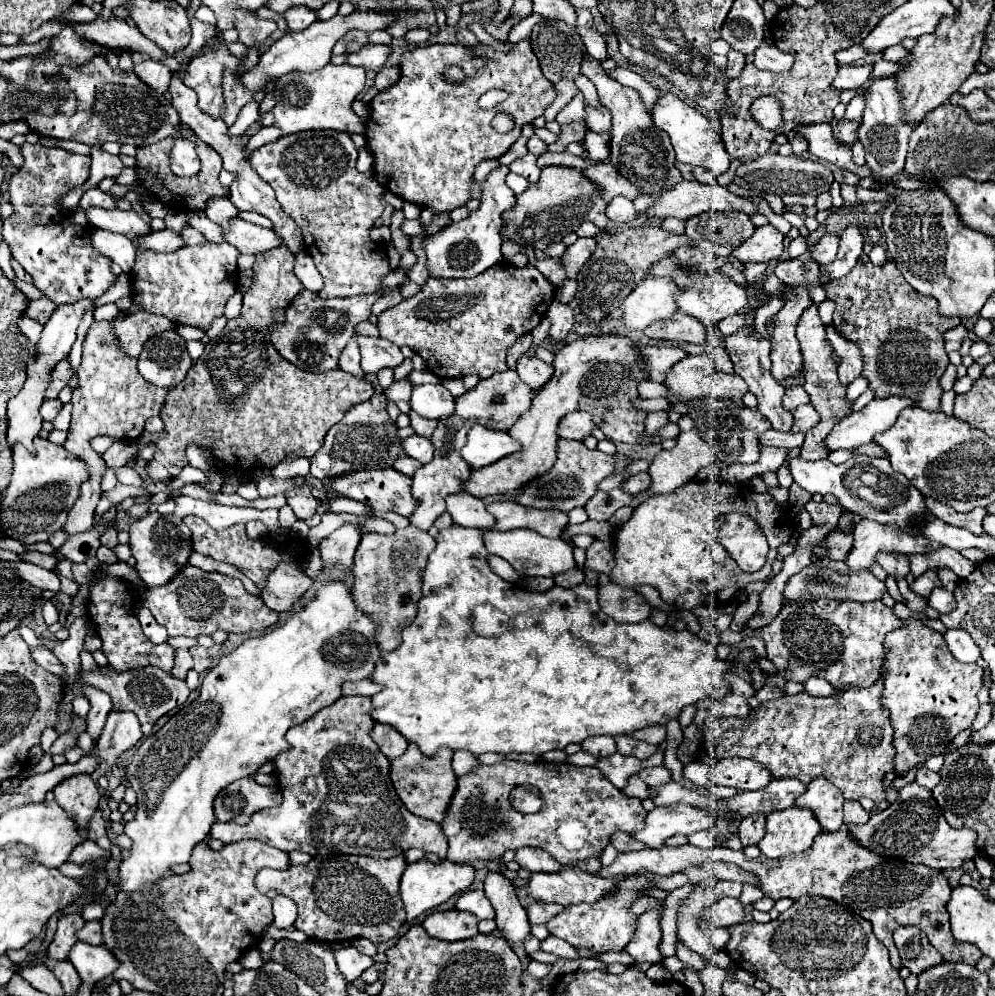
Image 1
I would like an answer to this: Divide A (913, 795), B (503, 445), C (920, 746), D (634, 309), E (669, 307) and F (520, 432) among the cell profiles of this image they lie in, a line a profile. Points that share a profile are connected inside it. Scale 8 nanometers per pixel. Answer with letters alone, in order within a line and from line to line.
A
B
C
D E
F

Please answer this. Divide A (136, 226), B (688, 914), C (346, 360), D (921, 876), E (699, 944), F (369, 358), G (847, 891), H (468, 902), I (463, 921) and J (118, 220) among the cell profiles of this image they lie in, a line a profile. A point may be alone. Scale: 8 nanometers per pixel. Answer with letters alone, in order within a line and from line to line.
A J
B E
C
D G
F
H
I

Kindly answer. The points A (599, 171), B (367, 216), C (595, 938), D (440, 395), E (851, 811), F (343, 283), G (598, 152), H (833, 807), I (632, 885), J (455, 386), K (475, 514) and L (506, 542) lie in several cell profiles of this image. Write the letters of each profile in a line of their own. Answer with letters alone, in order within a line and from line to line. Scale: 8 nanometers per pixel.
A
B F
C I
D
E
G
H
J
K
L

